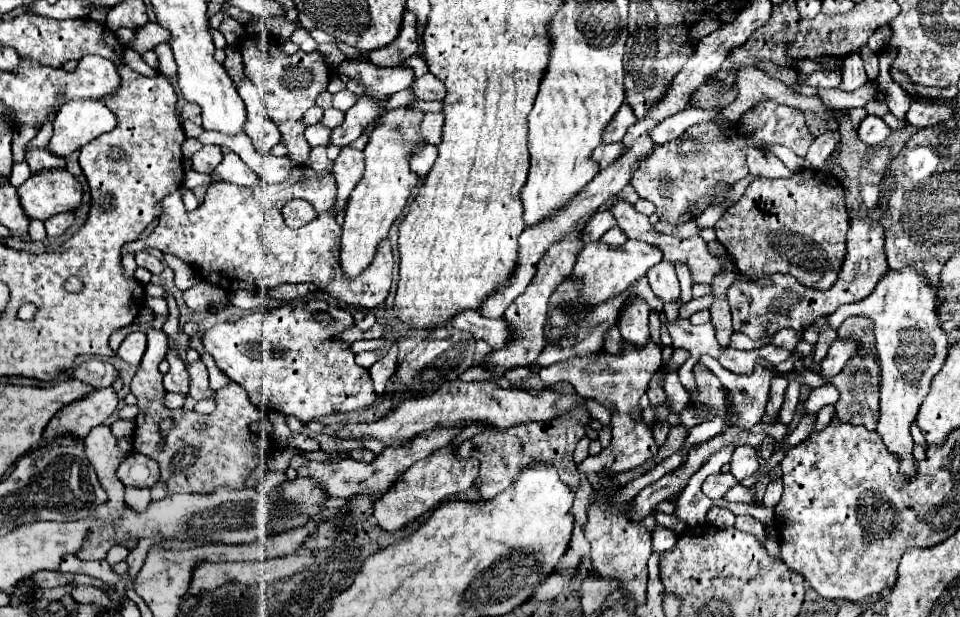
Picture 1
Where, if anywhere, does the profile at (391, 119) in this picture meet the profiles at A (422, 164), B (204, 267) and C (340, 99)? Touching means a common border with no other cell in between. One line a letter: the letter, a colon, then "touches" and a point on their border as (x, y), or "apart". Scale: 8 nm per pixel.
A: touches (410, 165)
B: touches (365, 268)
C: apart

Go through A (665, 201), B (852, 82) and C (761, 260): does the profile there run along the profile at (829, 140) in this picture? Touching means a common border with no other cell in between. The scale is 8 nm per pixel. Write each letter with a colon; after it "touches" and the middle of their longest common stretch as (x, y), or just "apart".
A: touches (809, 147)
B: apart
C: touches (813, 169)

